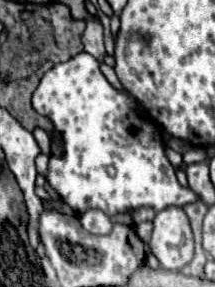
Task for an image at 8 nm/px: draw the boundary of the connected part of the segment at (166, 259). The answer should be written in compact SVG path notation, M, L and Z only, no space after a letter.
M171 206L157 212L151 254L157 256L165 270L181 270L193 260L193 232L183 208Z

